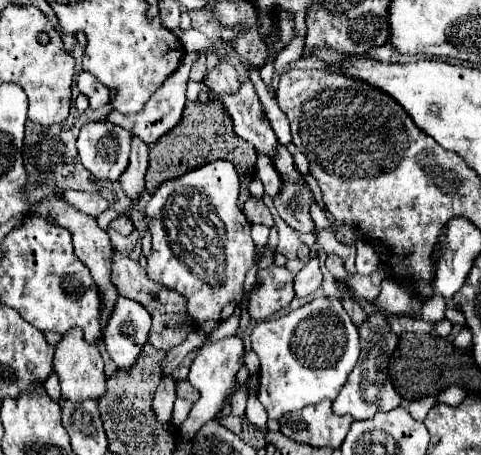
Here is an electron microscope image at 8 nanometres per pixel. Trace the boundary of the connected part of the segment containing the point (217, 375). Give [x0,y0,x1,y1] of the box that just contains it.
[178,337,244,439]

